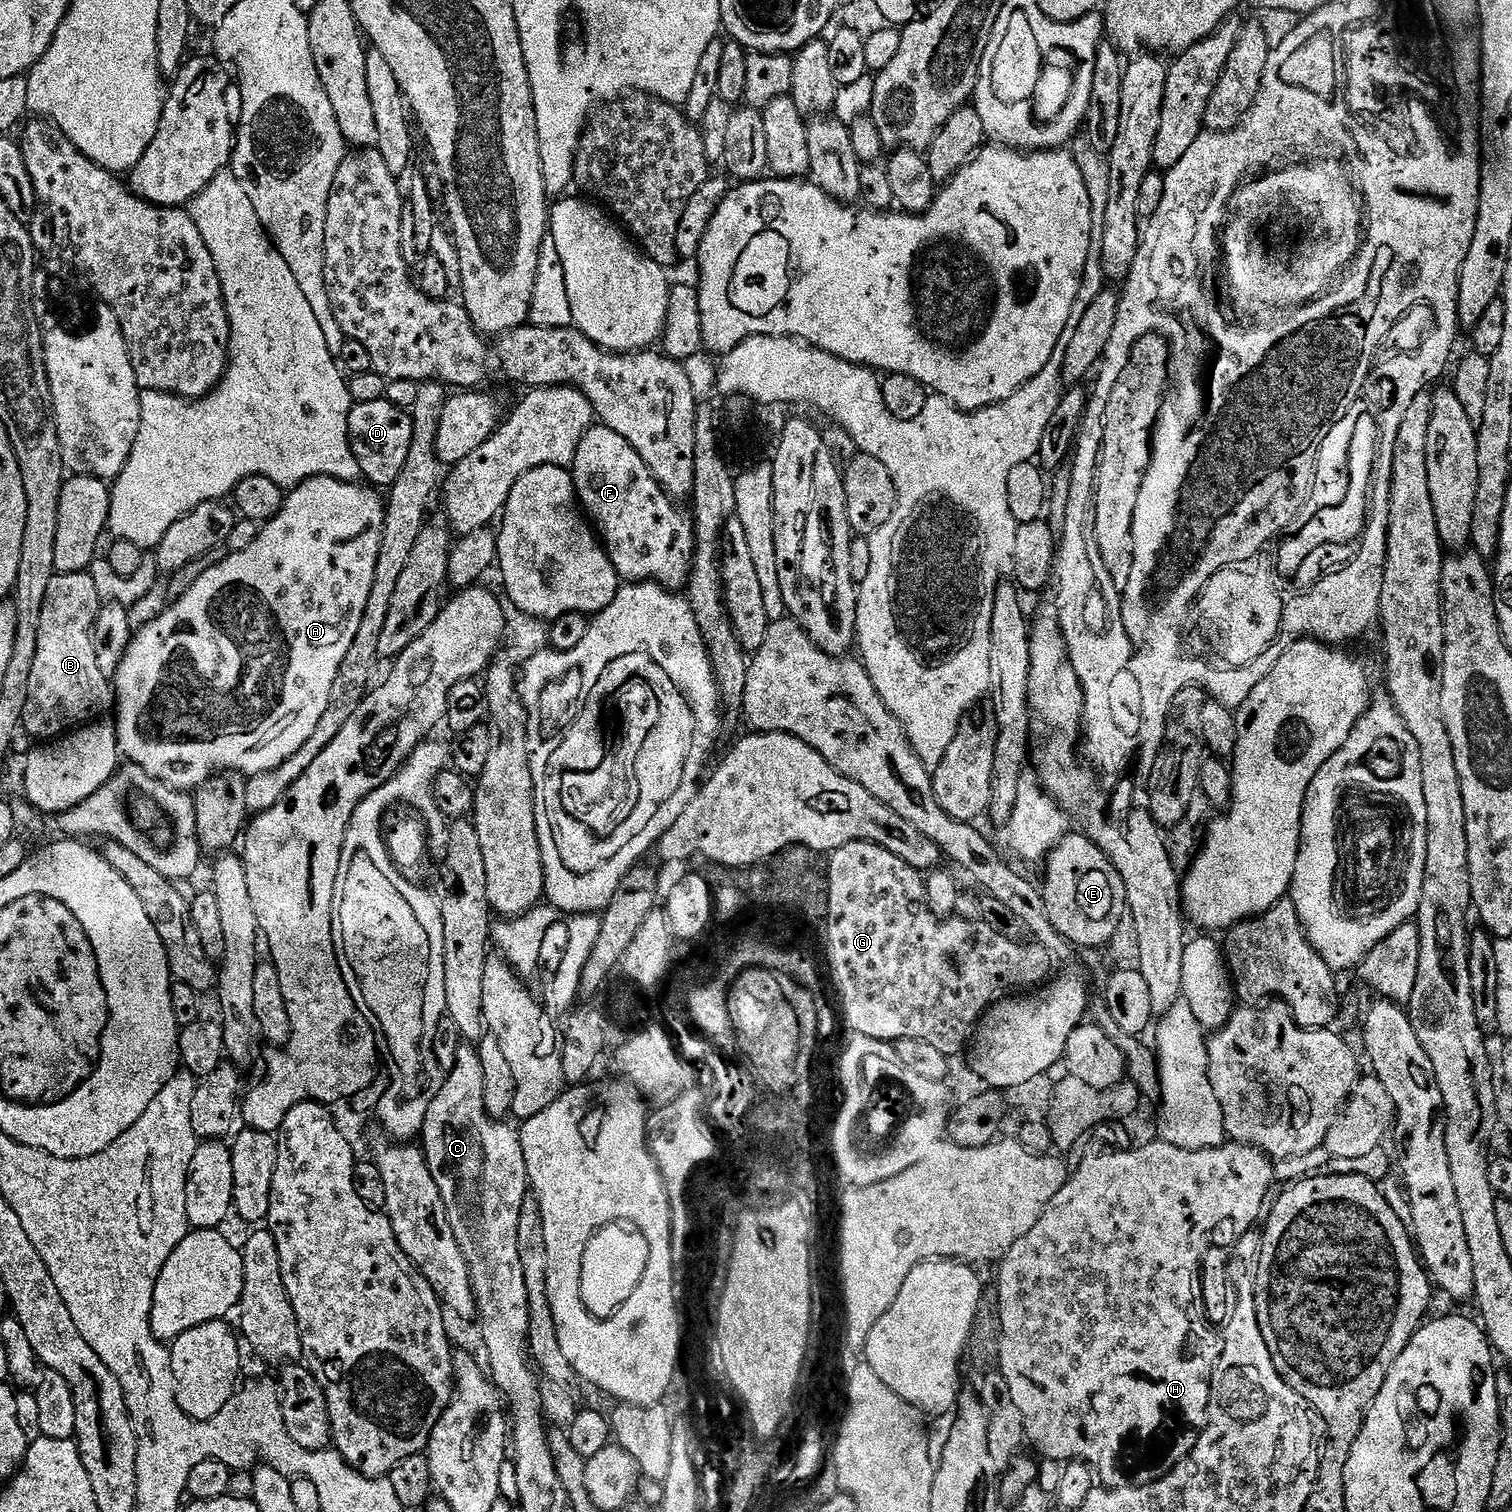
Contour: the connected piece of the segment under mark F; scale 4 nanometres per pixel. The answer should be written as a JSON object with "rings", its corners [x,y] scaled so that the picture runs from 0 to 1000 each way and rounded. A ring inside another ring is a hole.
{"rings":[[[392,282],[382,292],[377,312],[384,335],[393,347],[411,384],[432,384],[444,390],[452,390],[458,379],[460,347],[458,342],[440,327],[422,298],[411,287]]]}

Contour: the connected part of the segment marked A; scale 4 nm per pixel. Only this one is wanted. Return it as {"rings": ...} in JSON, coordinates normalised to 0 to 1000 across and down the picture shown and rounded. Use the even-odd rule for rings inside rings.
{"rings":[[[206,315],[201,317],[188,327],[185,339],[171,350],[168,358],[165,358],[163,364],[151,365],[148,371],[134,380],[120,396],[112,399],[104,409],[88,420],[75,448],[75,478],[79,496],[84,505],[91,506],[111,521],[129,522],[149,509],[162,514],[178,511],[200,496],[205,485],[208,485],[210,481],[213,472],[216,472],[216,467],[221,456],[221,448],[224,448],[226,435],[229,435],[231,427],[234,427],[237,414],[239,414],[239,406],[242,406],[242,398],[245,397],[253,361],[255,335],[253,328],[249,325],[251,325],[240,319],[218,315]]]}

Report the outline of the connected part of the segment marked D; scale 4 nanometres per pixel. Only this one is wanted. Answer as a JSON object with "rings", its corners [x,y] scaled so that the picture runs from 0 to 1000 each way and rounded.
{"rings":[[[255,263],[241,267],[236,267],[230,275],[230,292],[234,303],[237,303],[239,315],[246,321],[258,321],[263,316],[266,308],[269,308],[269,303],[271,300],[272,276]]]}

